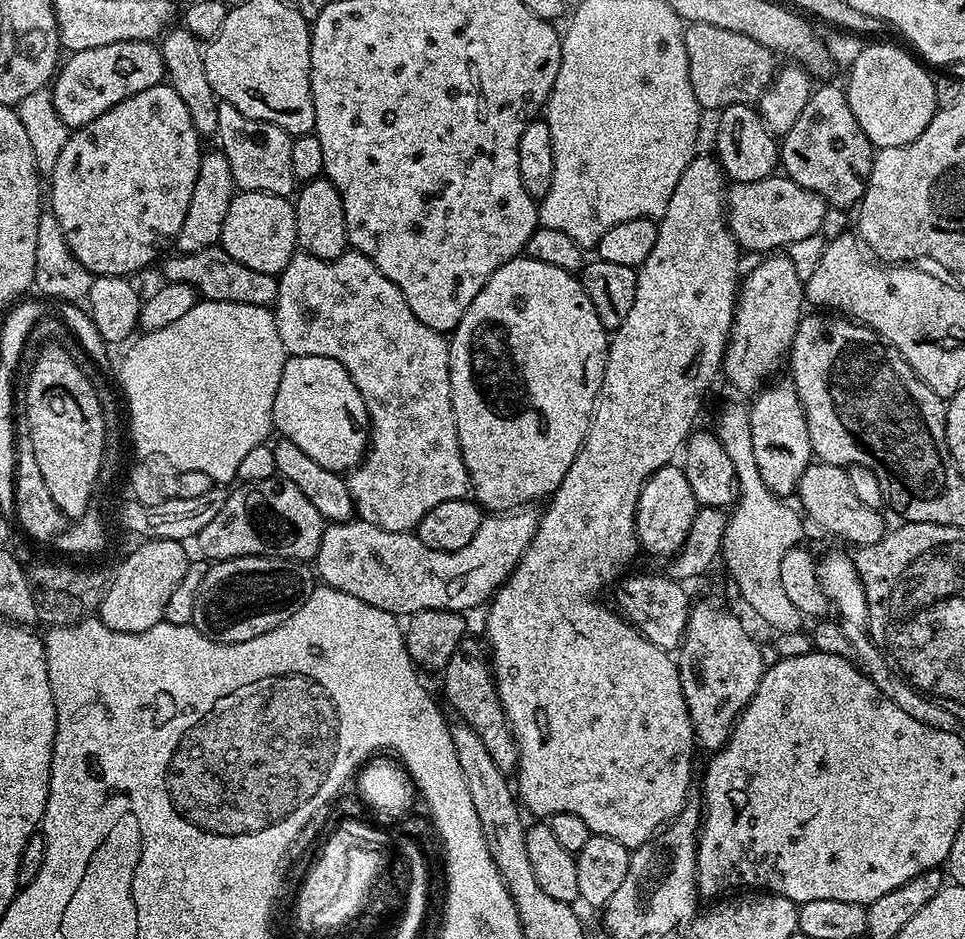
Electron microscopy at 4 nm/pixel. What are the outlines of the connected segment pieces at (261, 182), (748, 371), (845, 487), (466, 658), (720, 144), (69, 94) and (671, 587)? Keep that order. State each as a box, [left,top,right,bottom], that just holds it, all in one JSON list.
[[216,103,298,197],[722,254,806,394],[798,462,886,546],[442,638,520,774],[714,104,778,184],[50,40,166,130],[615,574,693,654]]

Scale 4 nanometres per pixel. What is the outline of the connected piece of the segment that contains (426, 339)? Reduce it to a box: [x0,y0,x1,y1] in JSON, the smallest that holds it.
[274,250,470,532]

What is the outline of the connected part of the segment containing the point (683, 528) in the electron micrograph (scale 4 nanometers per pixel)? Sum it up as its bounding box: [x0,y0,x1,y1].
[636,463,697,558]

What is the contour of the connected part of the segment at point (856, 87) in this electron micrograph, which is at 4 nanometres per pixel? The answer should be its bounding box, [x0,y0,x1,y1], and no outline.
[846,44,936,149]

